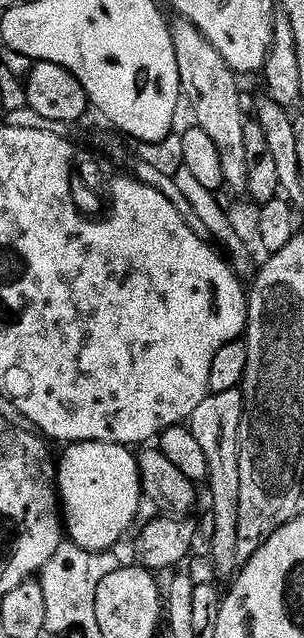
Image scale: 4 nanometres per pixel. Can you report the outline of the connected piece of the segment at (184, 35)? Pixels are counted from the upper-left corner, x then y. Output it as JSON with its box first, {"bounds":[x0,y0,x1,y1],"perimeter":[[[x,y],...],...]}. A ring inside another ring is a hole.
{"bounds":[171,18,247,194],"perimeter":[[[179,18],[171,21],[174,62],[178,62],[178,78],[183,99],[192,107],[195,127],[206,130],[218,149],[222,161],[222,178],[225,185],[240,194],[247,193],[247,170],[243,126],[246,115],[240,109],[240,88],[236,85],[237,73],[225,62],[222,54],[214,50],[211,42],[204,37],[189,20]]]}

